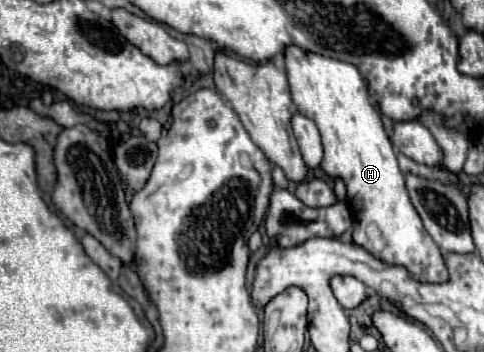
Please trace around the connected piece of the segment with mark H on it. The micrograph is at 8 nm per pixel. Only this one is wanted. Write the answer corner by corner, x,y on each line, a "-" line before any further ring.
288,46
284,58
286,58
286,76
290,82
294,106
300,114
314,120
320,130
322,146
324,146
324,158
320,166
328,176
332,178
340,176
346,182
348,206
354,214
354,244
366,248
374,258
386,264
404,266
410,272
410,276
418,282
430,282
430,284
446,282
448,280
446,260
438,244
430,240
430,234
426,232
418,212
414,212
414,206
410,204
410,196
406,196
406,178
398,168
398,160
388,140
388,134
382,126
380,112
370,104
366,82
360,76
358,68
348,62
306,52
298,46

